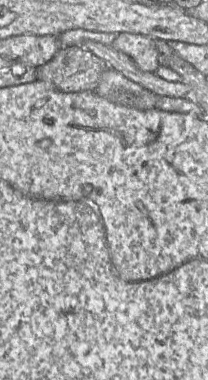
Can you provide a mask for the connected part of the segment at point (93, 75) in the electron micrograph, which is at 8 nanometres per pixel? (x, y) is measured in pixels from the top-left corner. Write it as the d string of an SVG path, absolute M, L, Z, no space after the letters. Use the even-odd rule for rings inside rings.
M80 46L62 47L46 64L37 68L37 79L50 83L62 92L95 90L107 63Z

